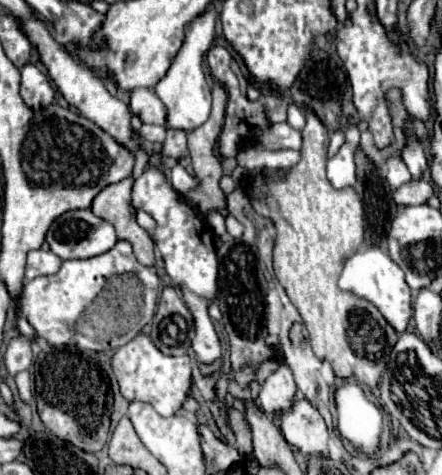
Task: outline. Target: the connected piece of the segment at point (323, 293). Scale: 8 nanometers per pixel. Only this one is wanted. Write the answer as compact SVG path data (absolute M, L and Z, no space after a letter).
M307 113L307 125L303 127L301 133L303 133L303 147L301 147L303 157L297 165L289 169L287 179L261 183L261 177L267 175L267 169L251 175L251 205L259 215L269 217L277 227L277 241L273 251L275 277L285 287L291 303L297 307L299 315L303 317L313 345L313 353L319 359L329 361L337 377L341 379L355 377L359 383L373 389L377 387L381 375L387 369L391 349L395 347L399 335L383 319L383 315L379 315L379 309L373 303L367 303L365 299L359 299L355 295L347 295L337 287L337 279L343 269L343 259L347 259L347 255L351 255L355 247L361 247L363 241L366 225L364 205L353 187L335 189L325 177L329 135L327 129L321 125L321 121L315 115Z

